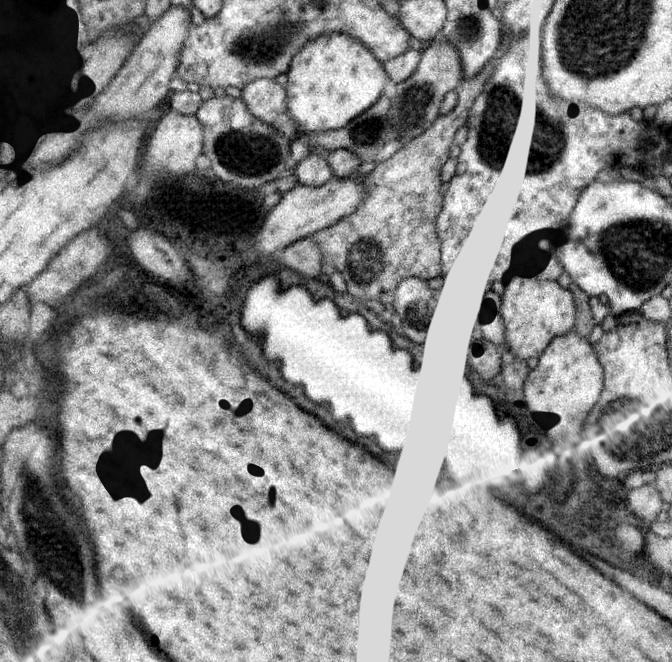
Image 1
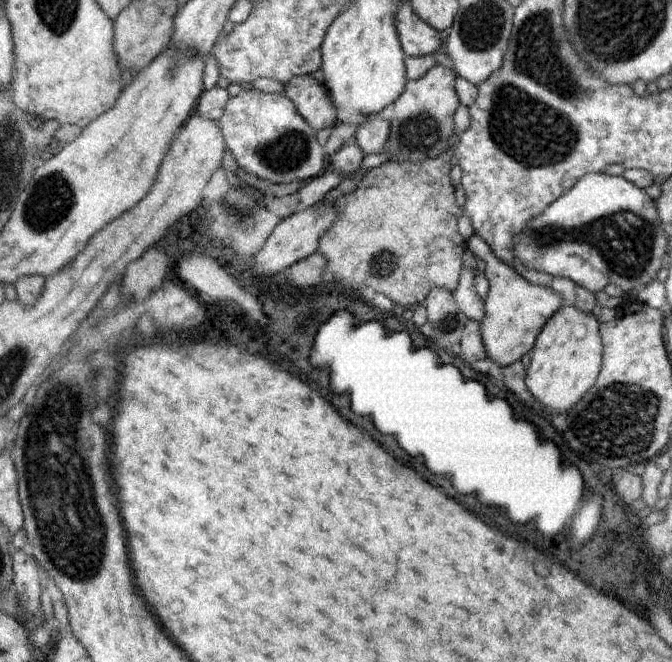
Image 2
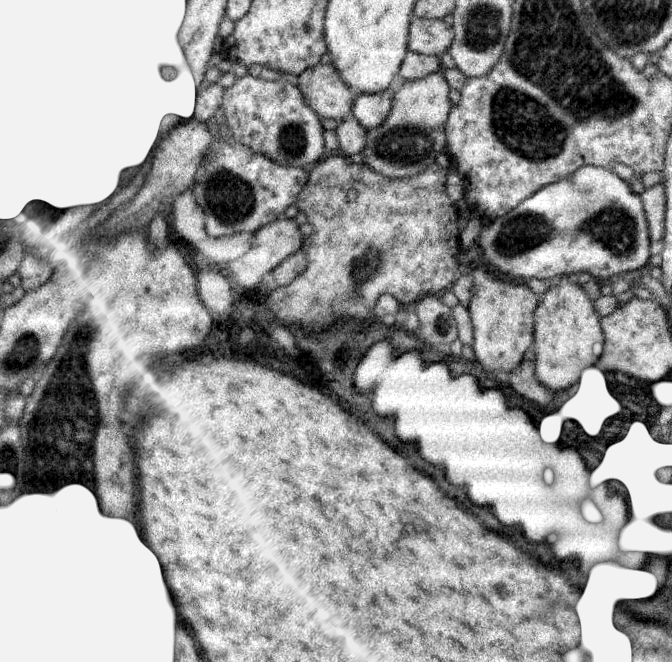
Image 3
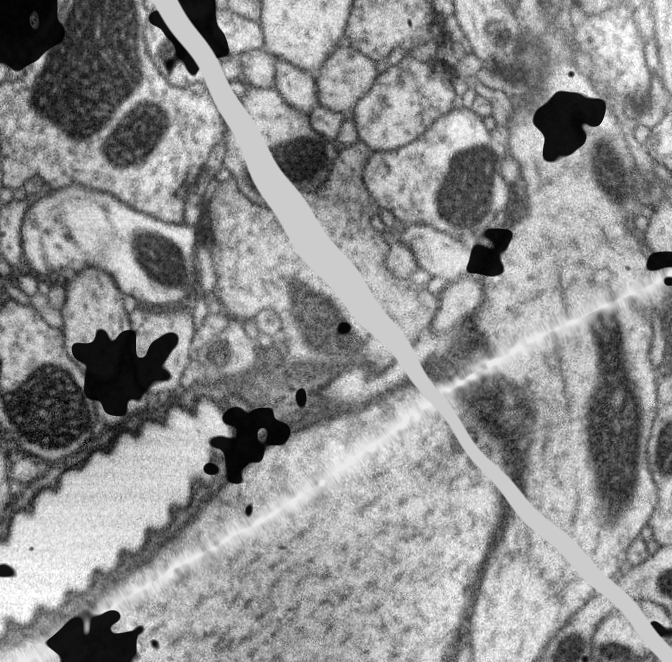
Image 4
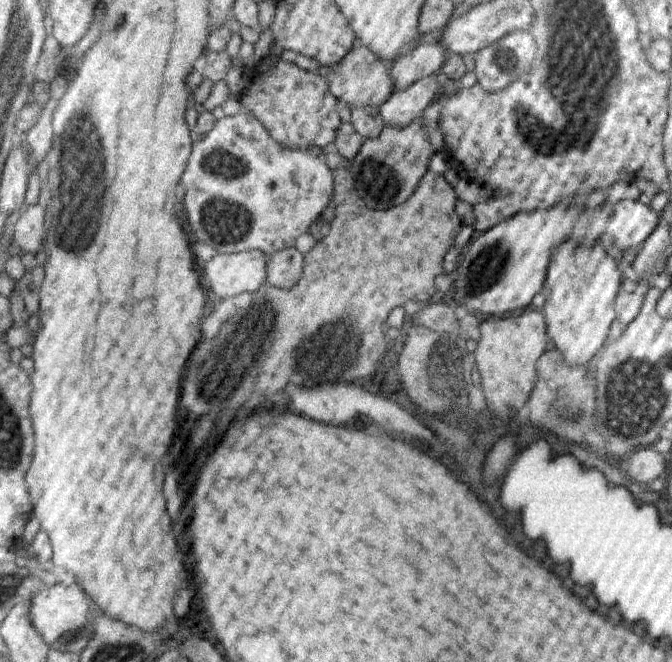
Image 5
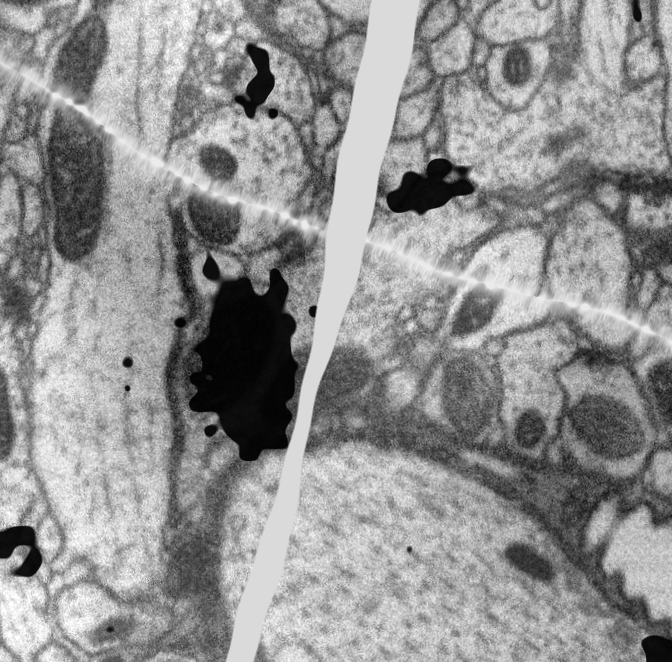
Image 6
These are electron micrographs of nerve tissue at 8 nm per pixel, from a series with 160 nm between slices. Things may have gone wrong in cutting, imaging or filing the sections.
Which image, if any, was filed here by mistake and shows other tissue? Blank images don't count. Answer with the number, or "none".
none

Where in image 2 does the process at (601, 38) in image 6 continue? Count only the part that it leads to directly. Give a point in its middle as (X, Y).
(540, 124)

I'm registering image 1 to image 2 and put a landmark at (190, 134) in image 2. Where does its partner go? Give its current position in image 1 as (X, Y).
(167, 135)

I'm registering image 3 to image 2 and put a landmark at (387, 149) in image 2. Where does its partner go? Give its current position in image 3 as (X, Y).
(383, 144)

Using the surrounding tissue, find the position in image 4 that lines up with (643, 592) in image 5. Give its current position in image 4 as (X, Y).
(20, 599)

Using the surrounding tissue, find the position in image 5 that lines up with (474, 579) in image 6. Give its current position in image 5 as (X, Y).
(443, 570)

